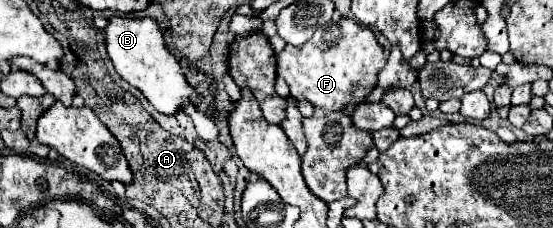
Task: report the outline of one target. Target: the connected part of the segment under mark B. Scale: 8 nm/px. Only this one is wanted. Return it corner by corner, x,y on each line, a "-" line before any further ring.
113,17
109,19
109,27
105,29
105,45
107,53
115,65
115,71
133,87
137,87
147,101
163,115
177,115
185,109
185,105
197,105
199,95
187,83
181,65
175,55
169,53
163,37
163,29
155,19
127,19

